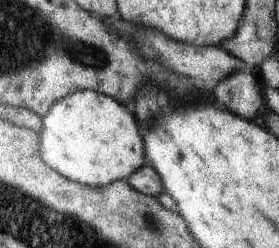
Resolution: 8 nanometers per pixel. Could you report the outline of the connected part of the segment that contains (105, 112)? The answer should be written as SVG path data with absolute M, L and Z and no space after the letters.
M79 90L55 102L42 117L40 157L57 173L81 185L105 187L128 177L146 163L138 121L125 105L107 94Z

